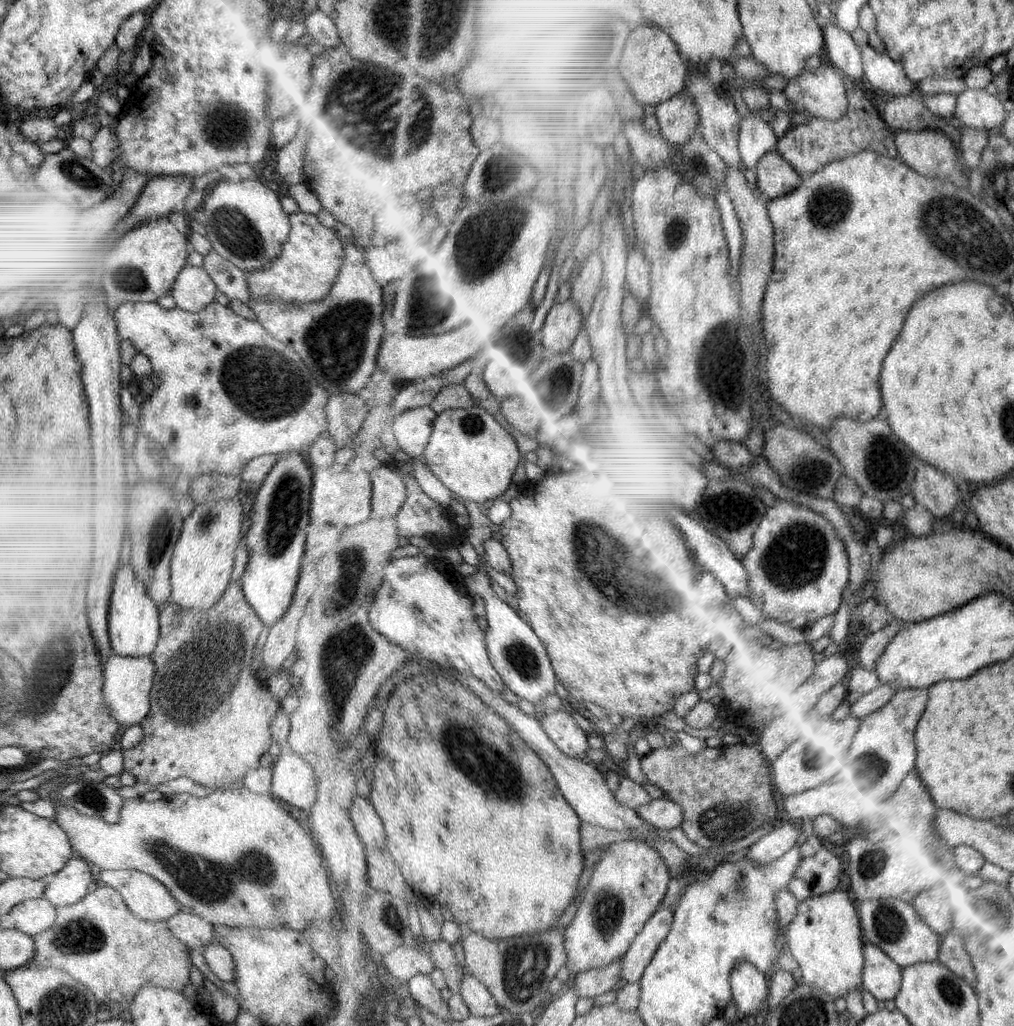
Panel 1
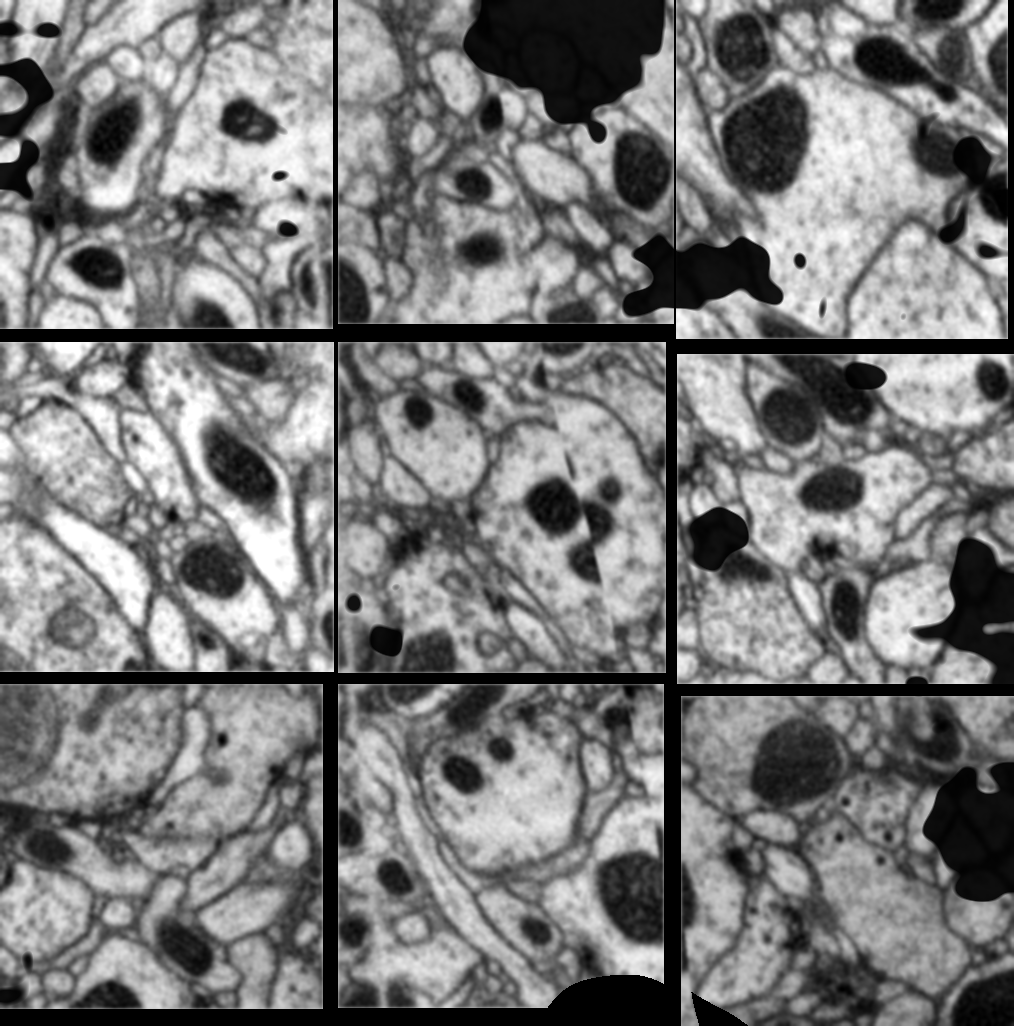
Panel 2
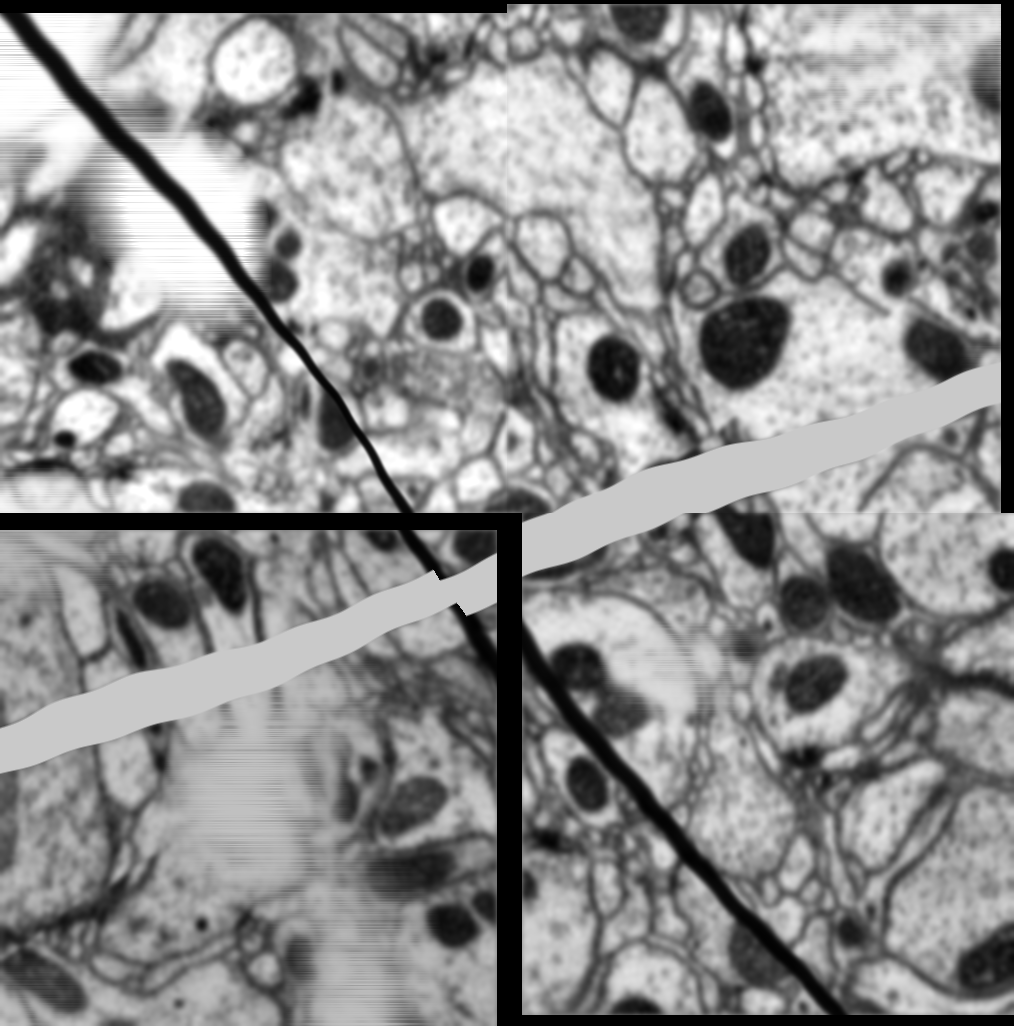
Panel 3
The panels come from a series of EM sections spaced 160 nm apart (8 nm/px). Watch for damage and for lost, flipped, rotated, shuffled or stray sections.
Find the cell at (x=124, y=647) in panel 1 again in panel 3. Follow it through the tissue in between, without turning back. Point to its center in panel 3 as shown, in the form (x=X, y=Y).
(x=81, y=601)

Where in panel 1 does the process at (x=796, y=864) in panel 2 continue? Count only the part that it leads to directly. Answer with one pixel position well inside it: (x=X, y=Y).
(x=751, y=991)

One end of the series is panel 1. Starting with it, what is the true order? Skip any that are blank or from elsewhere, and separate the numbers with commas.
1, 3, 2

